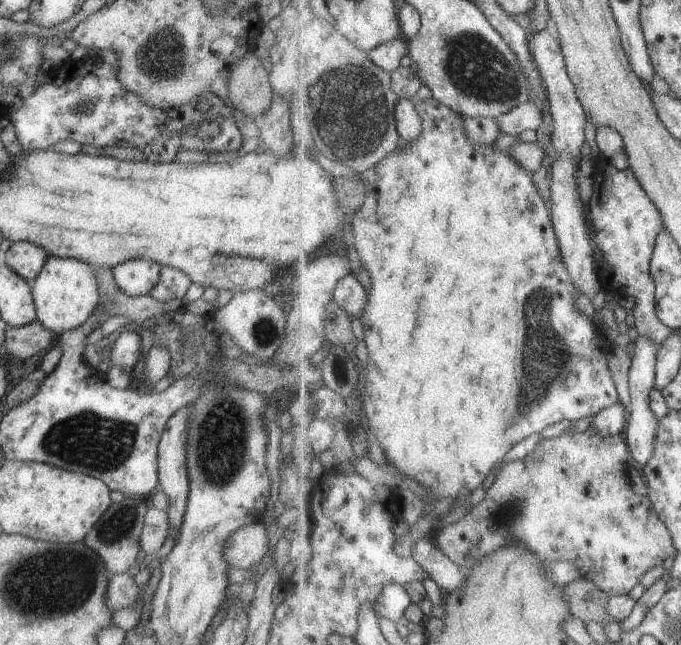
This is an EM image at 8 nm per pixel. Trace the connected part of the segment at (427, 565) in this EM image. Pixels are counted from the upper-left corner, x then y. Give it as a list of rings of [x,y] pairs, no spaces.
[[[422,538],[413,545],[412,557],[424,568],[443,594],[453,592],[469,576],[469,571],[456,565],[433,542]]]

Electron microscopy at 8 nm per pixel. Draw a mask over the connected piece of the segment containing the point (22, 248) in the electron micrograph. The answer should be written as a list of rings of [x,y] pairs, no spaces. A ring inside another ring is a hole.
[[[15,241],[4,252],[4,257],[4,263],[8,268],[21,276],[23,280],[29,282],[29,286],[31,286],[31,282],[45,264],[48,254],[33,243]]]

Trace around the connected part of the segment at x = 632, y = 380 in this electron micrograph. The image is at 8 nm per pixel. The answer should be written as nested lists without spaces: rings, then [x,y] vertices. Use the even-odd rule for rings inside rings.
[[[640,335],[635,342],[634,356],[629,369],[629,420],[625,428],[625,435],[630,446],[632,462],[646,465],[653,456],[655,441],[659,432],[660,418],[651,408],[650,394],[656,383],[656,364],[661,345],[651,342],[650,337]]]

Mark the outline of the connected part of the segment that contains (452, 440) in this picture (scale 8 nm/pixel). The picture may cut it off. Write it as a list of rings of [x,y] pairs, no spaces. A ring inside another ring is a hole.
[[[434,96],[415,102],[417,112],[424,120],[421,136],[411,144],[404,142],[406,147],[401,154],[395,151],[381,159],[375,168],[361,172],[360,178],[369,192],[363,206],[354,214],[352,222],[355,248],[372,281],[369,302],[361,318],[363,340],[368,351],[365,366],[365,413],[370,430],[389,461],[388,467],[394,466],[431,490],[436,500],[447,497],[456,500],[459,496],[469,496],[471,492],[475,492],[487,480],[493,466],[501,460],[505,461],[509,450],[524,438],[540,433],[547,426],[561,420],[571,421],[595,416],[620,400],[617,384],[609,368],[609,359],[607,360],[604,351],[597,344],[597,324],[573,304],[573,300],[581,292],[573,284],[565,262],[561,260],[560,240],[556,235],[552,213],[549,214],[543,196],[533,182],[533,173],[510,155],[508,150],[497,150],[493,143],[475,143],[464,129],[463,116]]]

